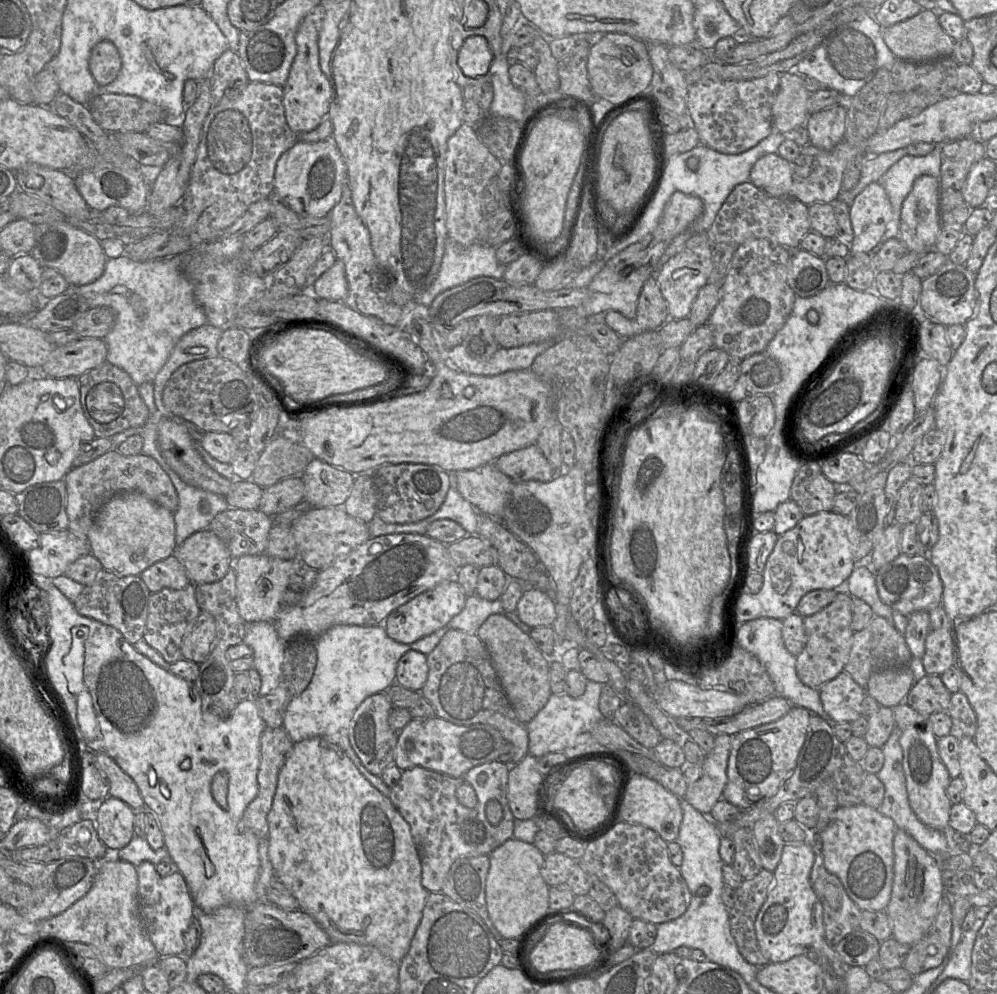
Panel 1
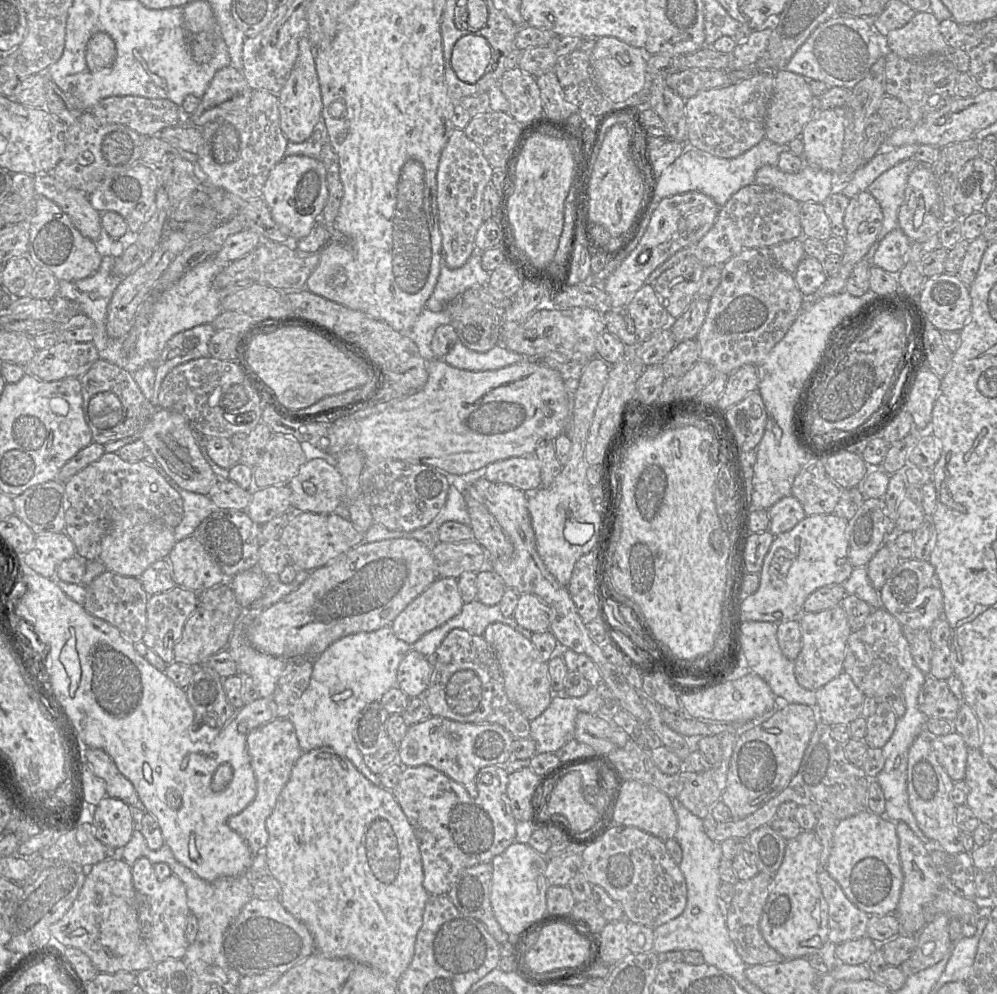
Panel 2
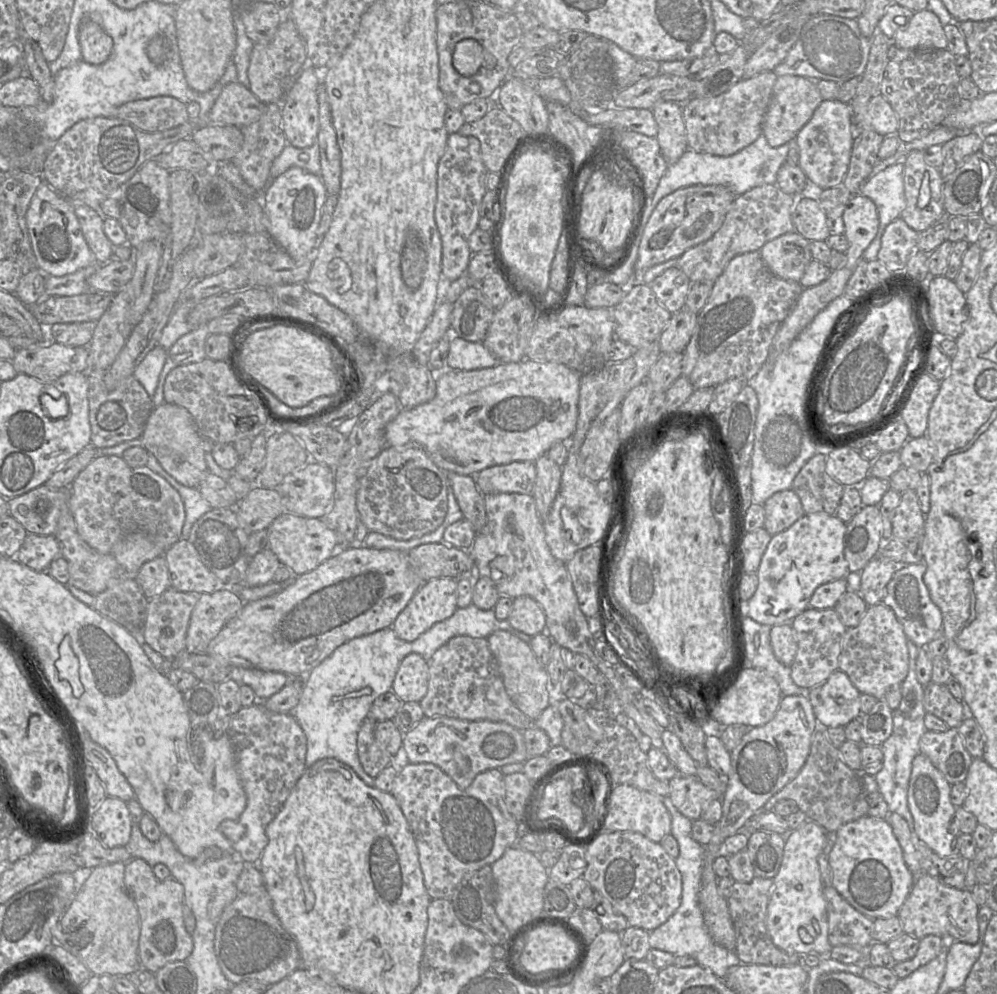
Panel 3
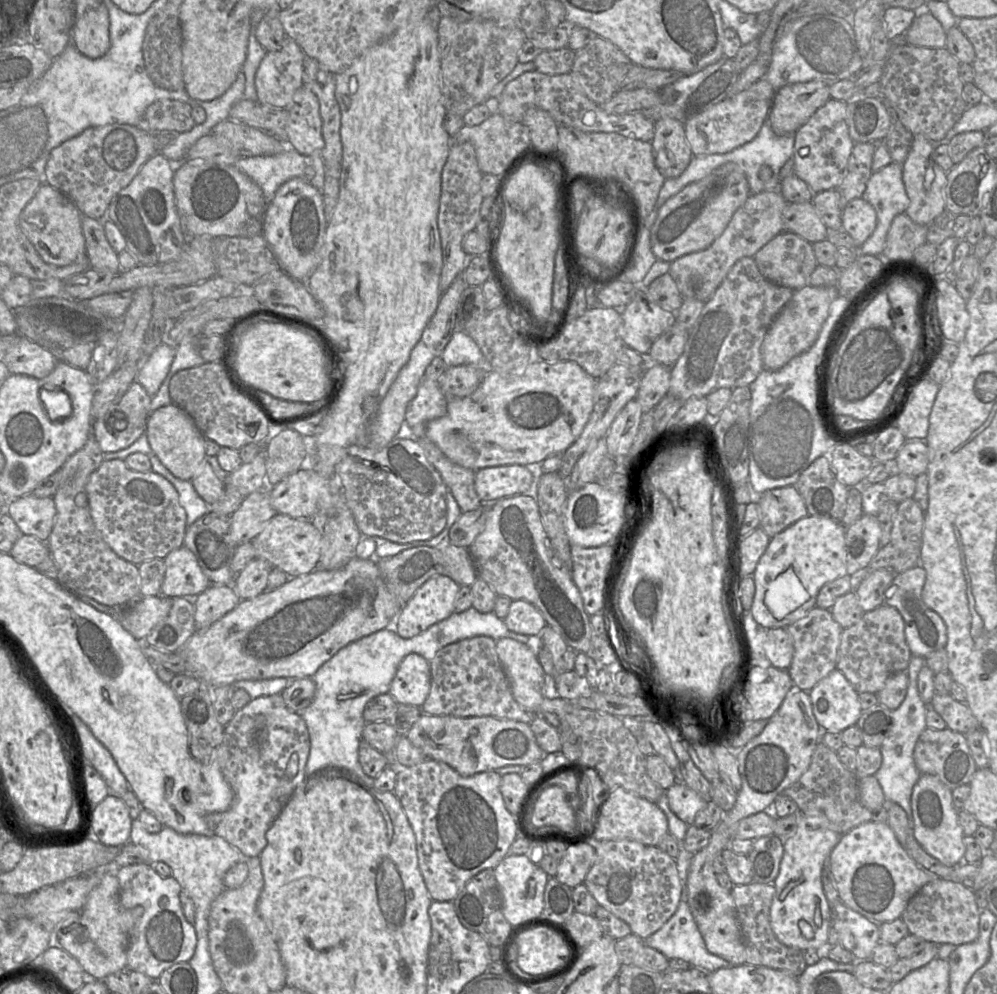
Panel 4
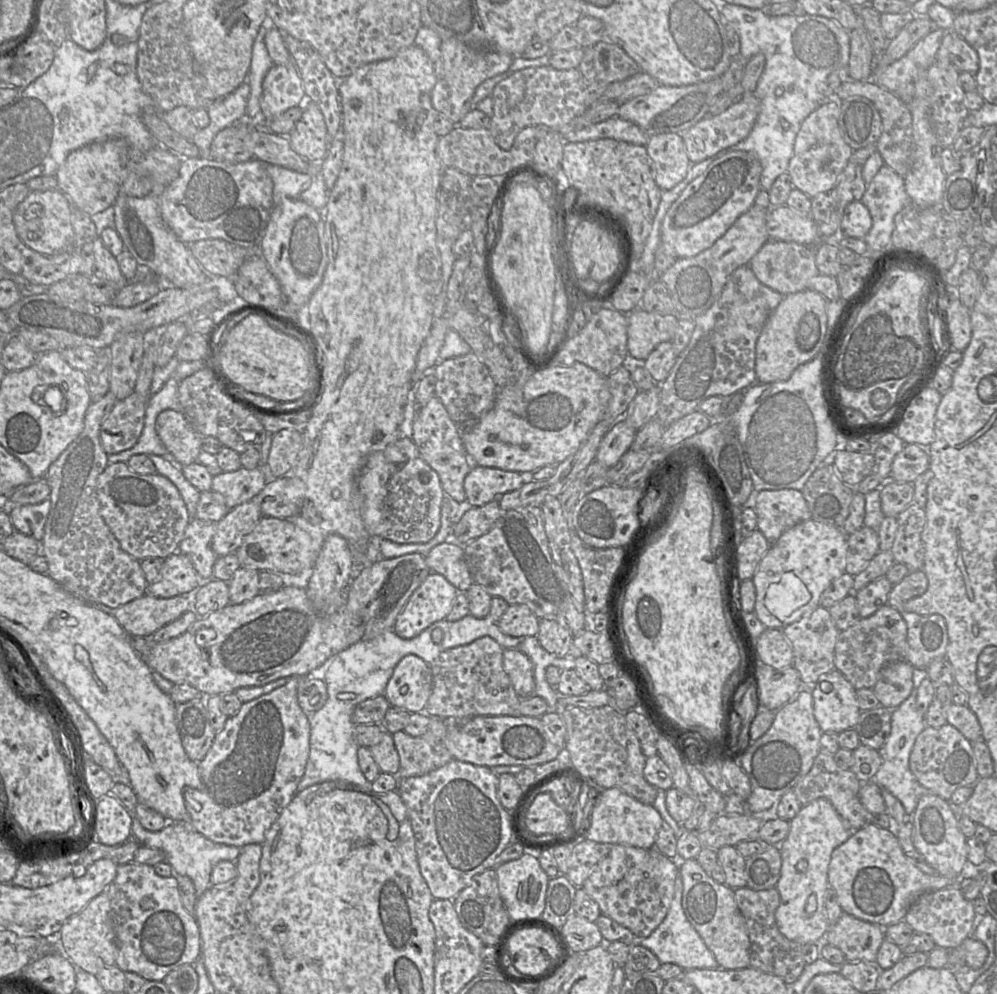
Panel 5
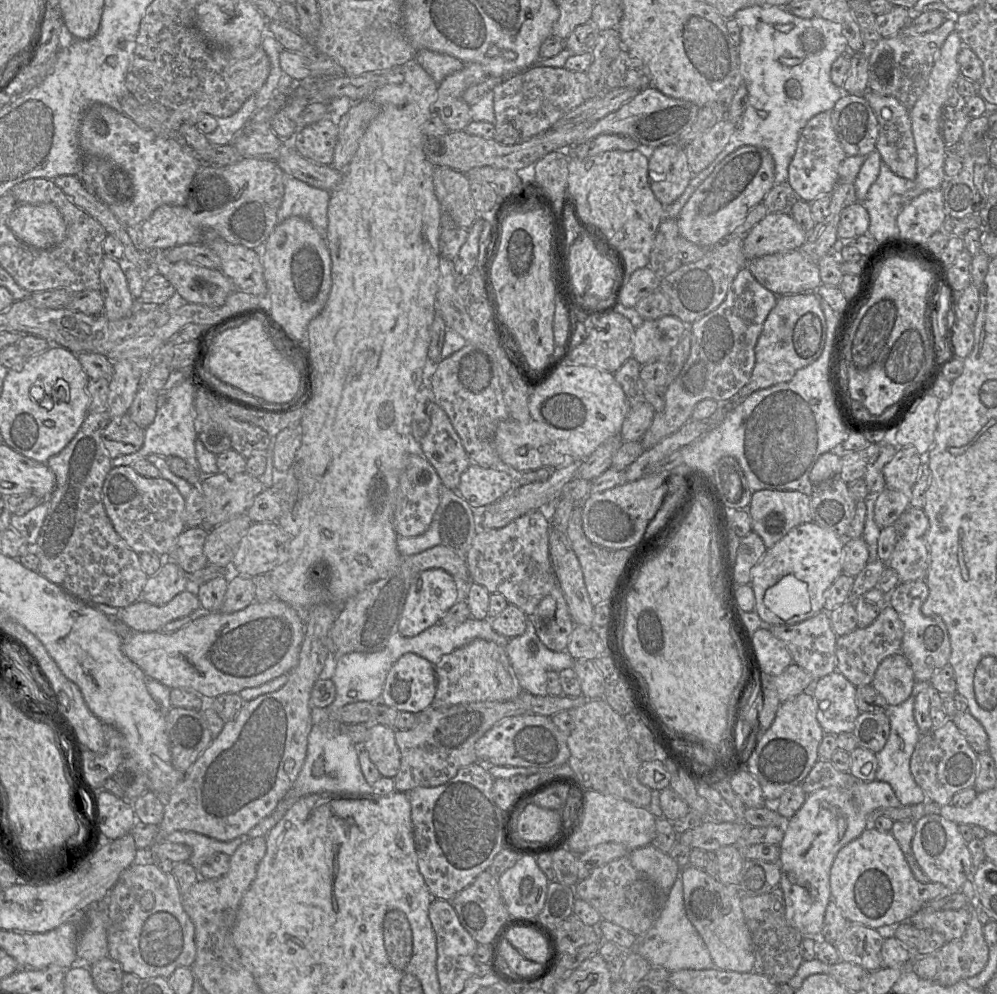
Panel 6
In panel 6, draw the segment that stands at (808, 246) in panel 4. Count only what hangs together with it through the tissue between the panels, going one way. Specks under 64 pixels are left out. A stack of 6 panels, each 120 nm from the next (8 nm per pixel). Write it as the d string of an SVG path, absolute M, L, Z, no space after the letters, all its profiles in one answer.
M800 249L755 258L747 267L776 296L815 292L822 284L818 263L808 260Z

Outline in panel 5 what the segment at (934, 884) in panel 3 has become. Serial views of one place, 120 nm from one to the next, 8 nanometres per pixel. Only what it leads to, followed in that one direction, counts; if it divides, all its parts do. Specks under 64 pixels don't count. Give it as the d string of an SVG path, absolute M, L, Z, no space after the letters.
M946 887L937 891L922 894L909 908L904 921L915 933L925 933L933 939L936 947L952 950L958 947L967 937L974 932L977 915L971 901L966 900L958 887Z

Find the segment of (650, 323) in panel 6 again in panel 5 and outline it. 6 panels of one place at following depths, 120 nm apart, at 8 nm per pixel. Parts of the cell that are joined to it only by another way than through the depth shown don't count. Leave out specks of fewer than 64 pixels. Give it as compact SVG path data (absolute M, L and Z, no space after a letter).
M638 307L630 313L624 314L627 316L628 354L640 360L646 360L660 343L672 341L678 327L679 317L675 313L651 313Z

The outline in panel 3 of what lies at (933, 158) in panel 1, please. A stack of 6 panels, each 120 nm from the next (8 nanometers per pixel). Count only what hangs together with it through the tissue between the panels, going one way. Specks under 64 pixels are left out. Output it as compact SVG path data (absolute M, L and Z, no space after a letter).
M900 161L870 176L860 189L859 193L874 202L879 215L878 232L862 257L868 262L877 259L885 228L899 218L906 207L903 177L904 162Z

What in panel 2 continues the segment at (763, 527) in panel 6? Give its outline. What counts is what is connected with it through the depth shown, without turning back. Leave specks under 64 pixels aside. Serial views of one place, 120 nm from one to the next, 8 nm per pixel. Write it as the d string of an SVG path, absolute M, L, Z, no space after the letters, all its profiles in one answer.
M793 495L787 496L775 503L769 511L769 531L775 536L793 529L806 513L799 500Z

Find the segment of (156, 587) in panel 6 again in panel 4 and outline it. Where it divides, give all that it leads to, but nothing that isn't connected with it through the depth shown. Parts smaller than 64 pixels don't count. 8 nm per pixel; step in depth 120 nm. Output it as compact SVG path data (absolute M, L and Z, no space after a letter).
M187 547L170 552L163 560L165 576L161 586L162 596L173 599L199 595L211 585L197 558Z

